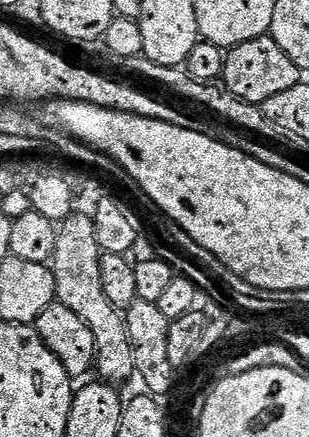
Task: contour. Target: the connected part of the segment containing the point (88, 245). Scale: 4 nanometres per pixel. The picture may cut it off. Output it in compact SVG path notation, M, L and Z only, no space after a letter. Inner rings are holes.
M74 211L67 220L60 222L55 255L51 262L56 300L61 301L63 307L71 307L71 311L75 311L75 315L79 315L79 319L83 319L83 323L91 327L97 352L96 372L106 382L122 383L129 376L134 376L137 364L133 358L133 348L129 342L122 310L116 309L103 291L103 281L100 279L102 252L99 239L95 239L96 226L92 216L81 211Z

